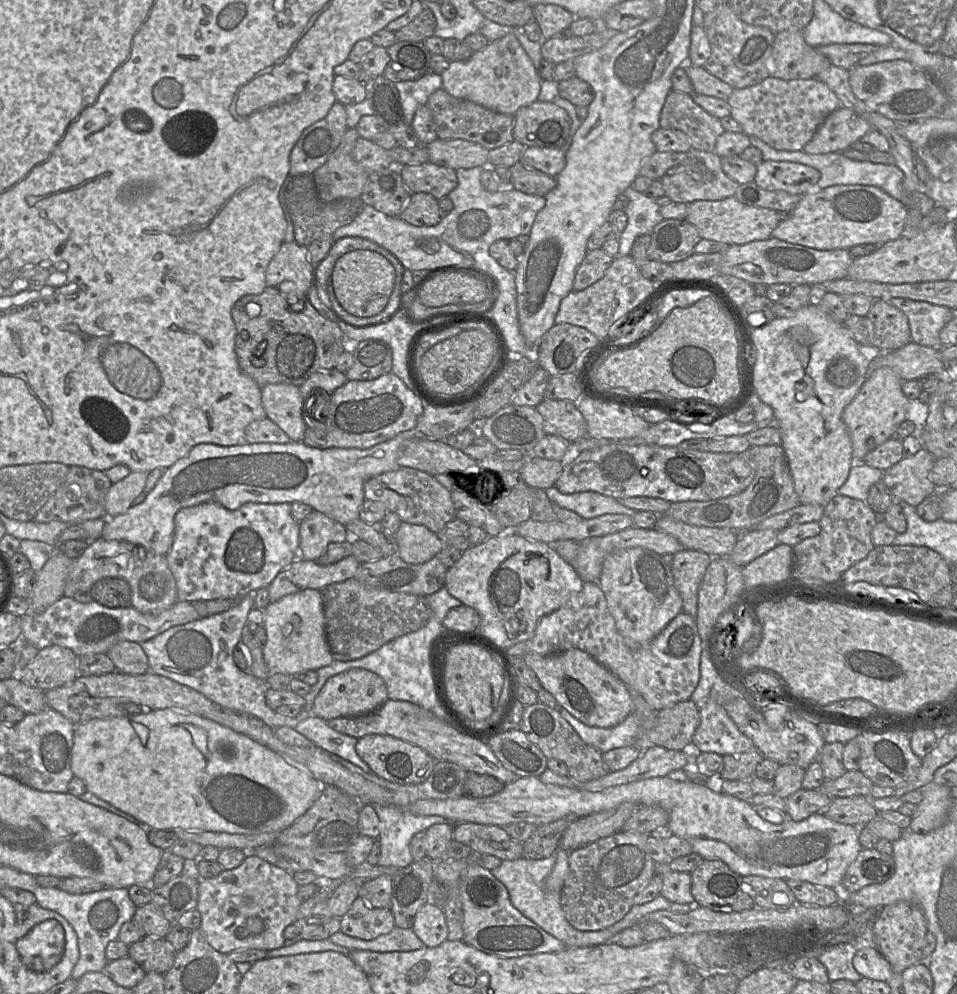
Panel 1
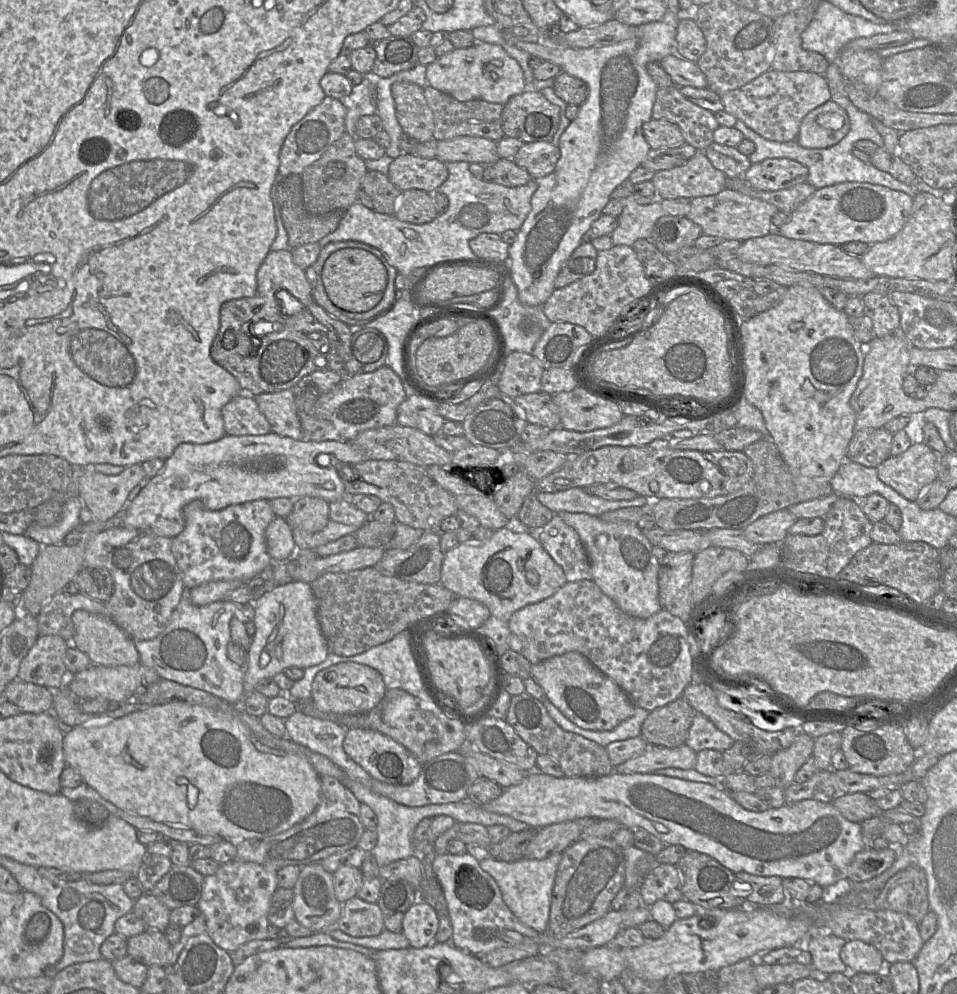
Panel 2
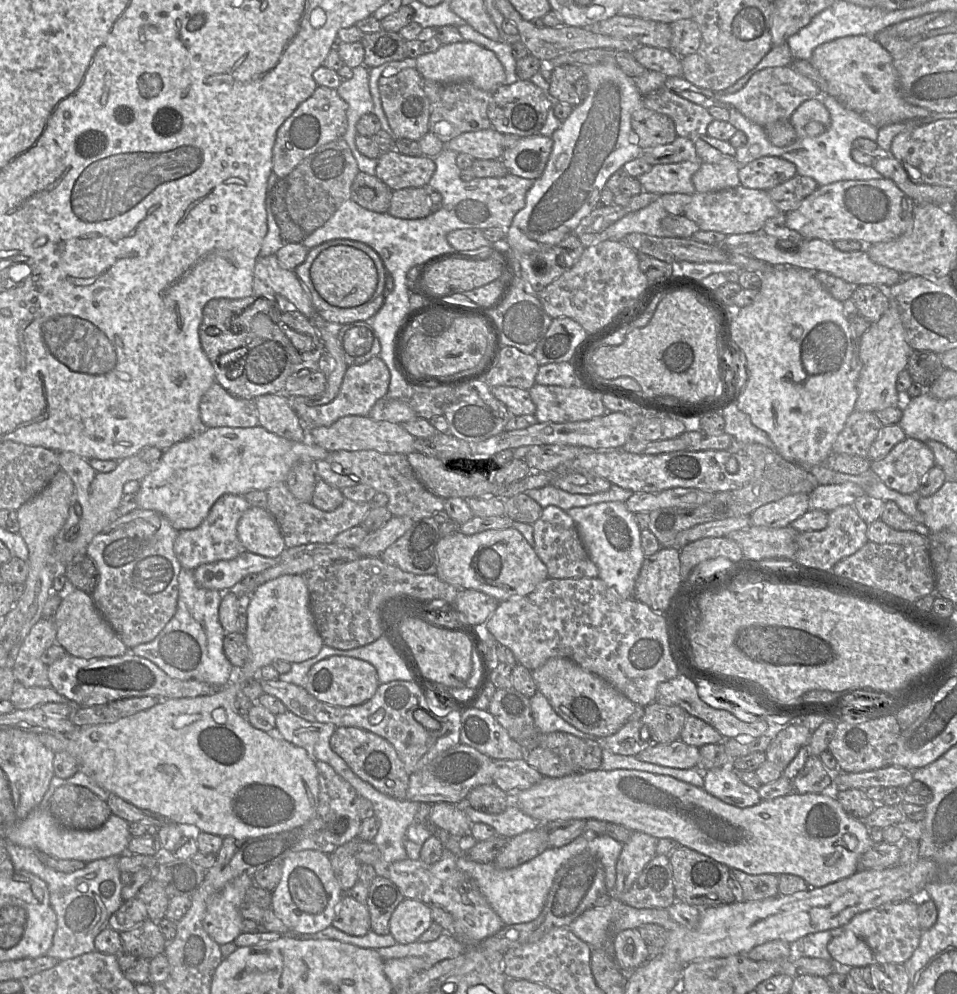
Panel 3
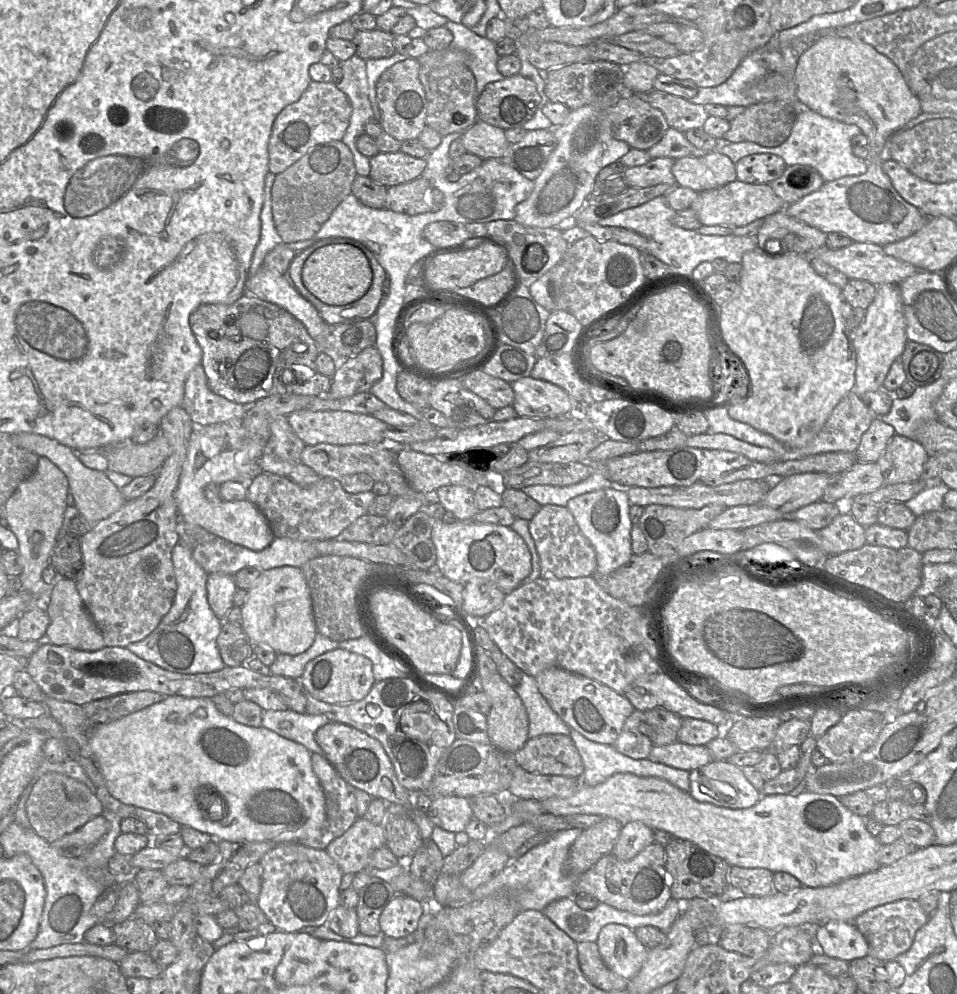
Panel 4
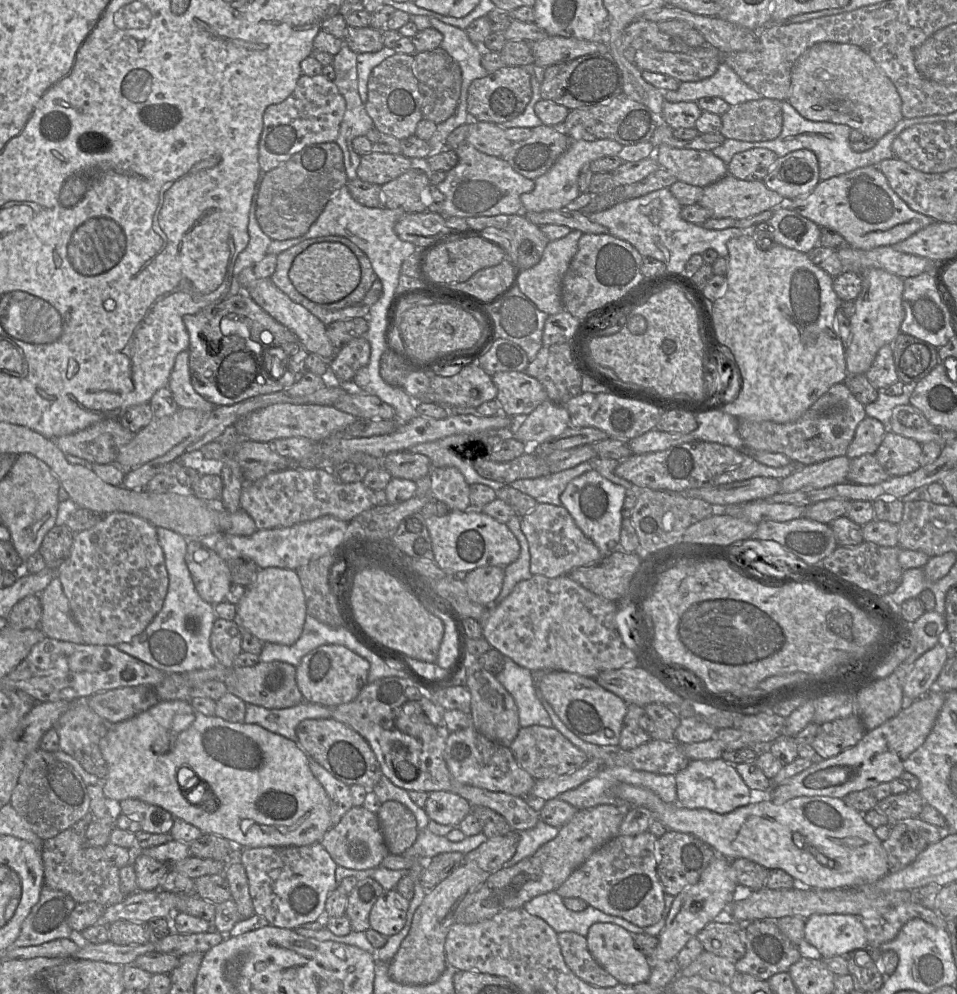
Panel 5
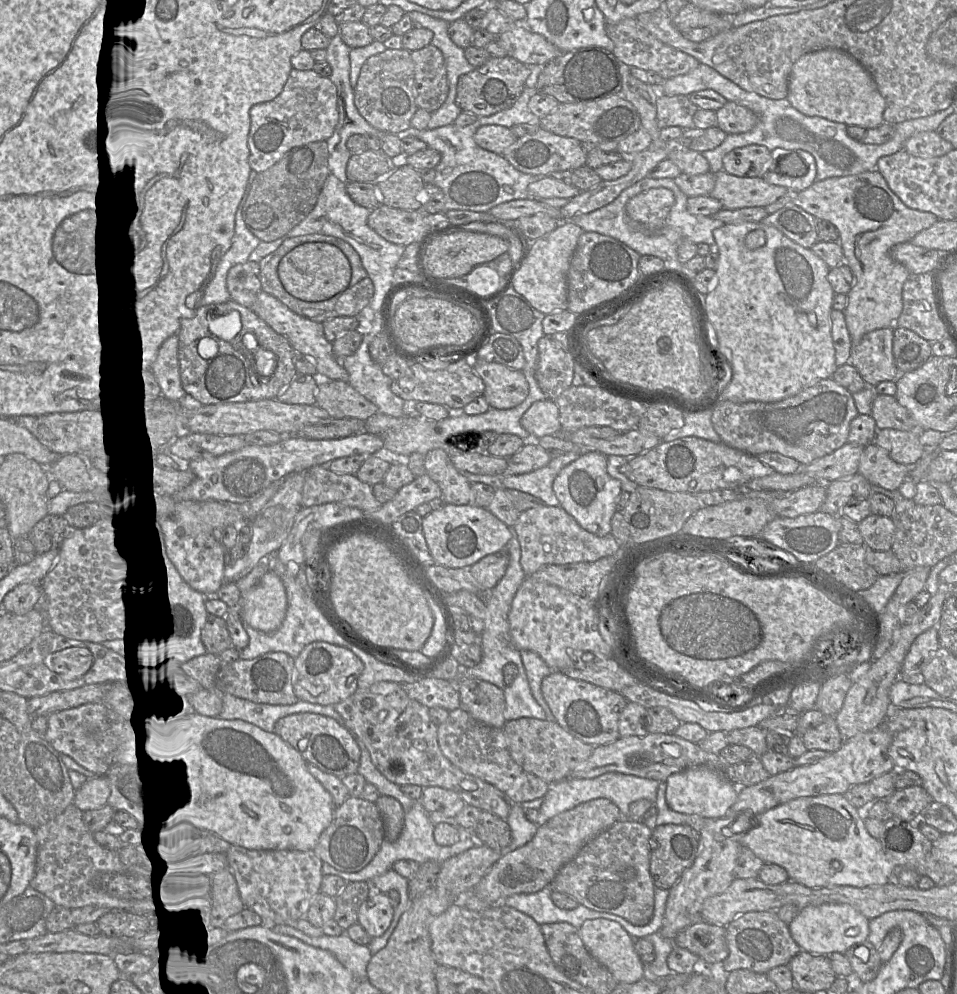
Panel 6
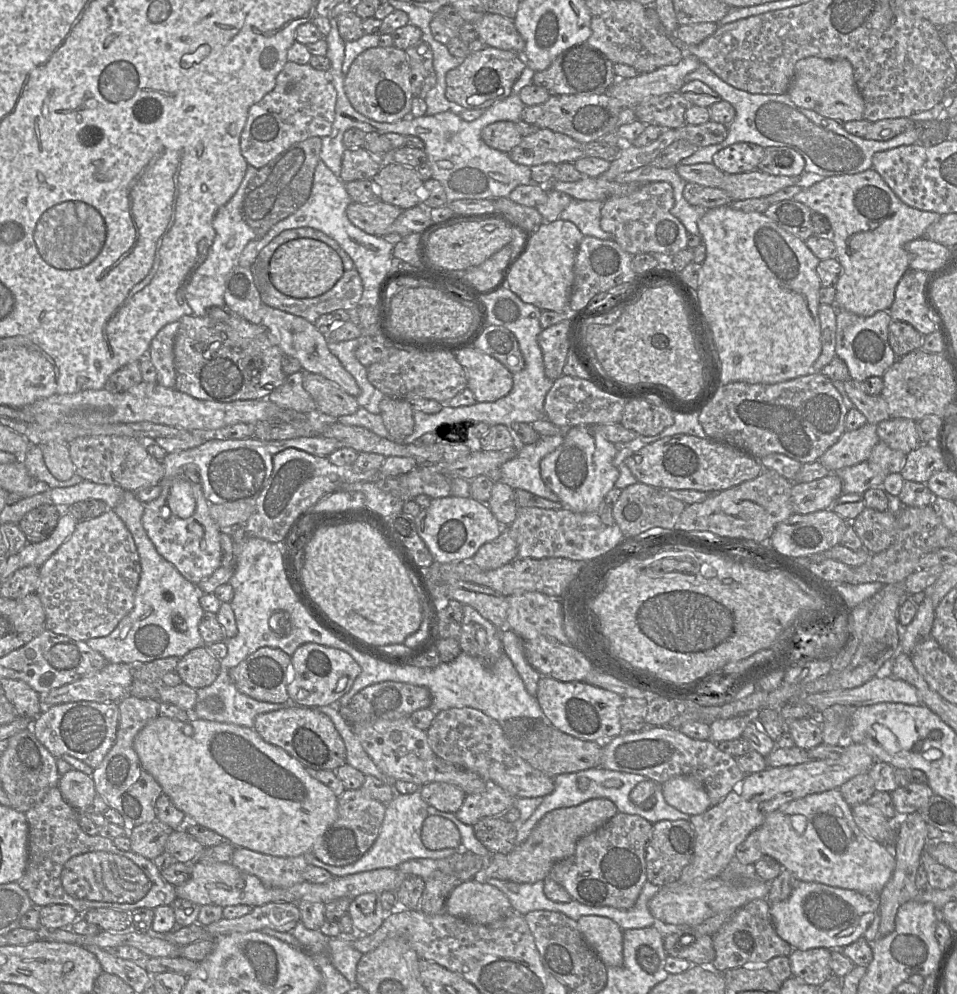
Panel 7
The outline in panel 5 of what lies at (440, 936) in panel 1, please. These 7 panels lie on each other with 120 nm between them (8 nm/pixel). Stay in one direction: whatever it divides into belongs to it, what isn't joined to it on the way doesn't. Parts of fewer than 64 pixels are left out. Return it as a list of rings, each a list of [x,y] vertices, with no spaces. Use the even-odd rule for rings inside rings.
[[[396,890],[384,891],[370,911],[370,927],[387,937],[399,933],[406,924],[409,904]]]

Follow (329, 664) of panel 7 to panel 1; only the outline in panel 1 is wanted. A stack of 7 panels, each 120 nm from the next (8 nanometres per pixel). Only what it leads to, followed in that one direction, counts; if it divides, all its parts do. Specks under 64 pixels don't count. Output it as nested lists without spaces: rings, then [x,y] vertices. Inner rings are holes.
[[[350,669],[330,677],[321,688],[311,707],[312,715],[325,721],[338,717],[358,717],[380,708],[389,700],[384,680],[366,669]]]

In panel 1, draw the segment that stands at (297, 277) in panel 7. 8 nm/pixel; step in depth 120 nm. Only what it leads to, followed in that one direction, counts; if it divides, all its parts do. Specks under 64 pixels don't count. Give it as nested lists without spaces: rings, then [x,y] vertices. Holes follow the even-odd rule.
[[[354,250],[341,256],[335,263],[331,282],[338,304],[357,317],[371,317],[386,307],[395,283],[395,269],[382,255],[371,250]]]

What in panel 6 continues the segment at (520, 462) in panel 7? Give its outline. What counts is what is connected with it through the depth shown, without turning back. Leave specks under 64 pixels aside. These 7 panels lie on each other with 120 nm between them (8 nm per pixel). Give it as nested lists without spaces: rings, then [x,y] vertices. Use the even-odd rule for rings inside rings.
[[[567,452],[553,458],[546,466],[529,473],[519,475],[475,475],[459,471],[472,484],[481,482],[494,489],[515,489],[540,498],[547,506],[559,506],[553,491],[553,482],[559,472],[581,456],[579,452]]]

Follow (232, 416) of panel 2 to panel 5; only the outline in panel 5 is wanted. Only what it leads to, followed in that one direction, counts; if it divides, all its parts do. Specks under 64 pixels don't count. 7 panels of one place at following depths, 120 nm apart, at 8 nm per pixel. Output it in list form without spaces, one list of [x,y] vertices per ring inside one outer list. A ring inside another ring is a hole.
[[[184,350],[177,355],[170,374],[169,387],[180,408],[210,413],[216,407],[199,395],[191,384],[188,350]]]

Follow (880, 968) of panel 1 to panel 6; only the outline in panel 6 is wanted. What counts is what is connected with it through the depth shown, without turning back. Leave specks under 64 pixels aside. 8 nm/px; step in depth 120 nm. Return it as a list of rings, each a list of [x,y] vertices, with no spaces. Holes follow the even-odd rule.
[[[825,903],[800,909],[788,928],[791,937],[803,951],[827,955],[832,952],[844,953],[852,945],[866,941],[869,919],[849,904]]]

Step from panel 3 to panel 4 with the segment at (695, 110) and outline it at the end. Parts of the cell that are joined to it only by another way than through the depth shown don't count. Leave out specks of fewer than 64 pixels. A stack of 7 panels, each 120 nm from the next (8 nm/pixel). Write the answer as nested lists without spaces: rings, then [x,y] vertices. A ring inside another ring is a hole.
[[[652,90],[637,95],[660,110],[668,125],[682,133],[690,129],[702,128],[710,116],[703,105],[691,103],[685,98],[667,92]]]

